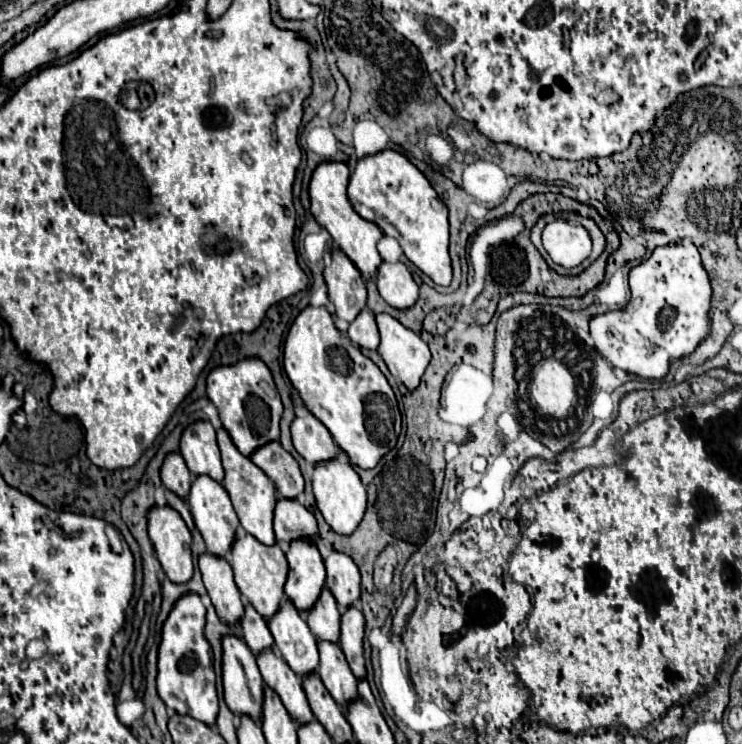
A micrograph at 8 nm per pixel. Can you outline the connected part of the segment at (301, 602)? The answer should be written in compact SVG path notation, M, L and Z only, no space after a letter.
M292 540L286 558L290 564L286 596L298 610L310 610L324 586L324 560L312 540Z

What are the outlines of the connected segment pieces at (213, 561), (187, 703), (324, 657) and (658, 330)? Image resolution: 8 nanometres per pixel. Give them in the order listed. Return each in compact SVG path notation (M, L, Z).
M204 552L198 556L198 566L202 572L204 586L208 590L208 596L218 612L218 616L226 624L240 622L244 614L244 602L240 596L240 590L236 588L232 568L226 558Z
M188 592L188 596L180 596L180 600L176 600L162 626L156 688L158 696L166 702L168 708L176 710L178 714L188 714L196 720L202 720L208 726L214 726L218 714L218 696L216 676L212 668L212 650L204 638L204 622L206 608L200 596L196 596L196 592Z
M318 640L318 652L318 674L332 698L342 706L354 700L358 696L356 676L352 676L352 670L348 668L348 662L344 660L344 652L340 650L340 646L328 644L328 640Z
M694 244L662 246L652 256L630 270L630 302L622 310L594 314L588 320L596 350L614 368L648 380L660 380L670 364L694 352L708 336L710 280L700 264Z

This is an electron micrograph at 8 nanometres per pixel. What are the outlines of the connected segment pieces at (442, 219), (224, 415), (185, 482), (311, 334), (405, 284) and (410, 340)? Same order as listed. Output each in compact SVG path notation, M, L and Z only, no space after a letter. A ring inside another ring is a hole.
M382 150L360 158L350 176L348 198L362 218L378 224L386 236L396 238L406 258L430 276L432 282L440 286L448 286L452 282L448 208L444 208L444 202L436 196L428 178L404 154L396 150Z
M256 356L238 360L230 366L218 366L208 374L208 398L220 412L220 420L228 430L236 448L250 456L258 446L264 446L270 440L278 440L280 436L280 416L282 416L282 402L276 390L274 378L270 368Z
M168 452L168 456L164 458L164 464L160 468L160 478L164 482L164 486L172 492L176 492L178 496L186 496L192 484L192 476L184 464L184 458L180 456L180 452Z
M306 306L292 322L284 342L284 370L306 408L330 430L354 466L374 468L396 446L400 410L386 376L336 328L334 316L324 306ZM370 394L374 394L374 416L366 416L364 406Z
M382 262L376 272L376 284L382 298L394 308L404 310L418 300L418 286L402 262Z
M378 314L376 322L380 330L378 354L386 362L390 374L398 378L408 392L414 392L430 362L428 346L416 332L404 328L388 314Z

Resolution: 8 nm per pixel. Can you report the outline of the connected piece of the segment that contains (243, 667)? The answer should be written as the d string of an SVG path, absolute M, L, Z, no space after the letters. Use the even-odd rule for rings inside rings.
M224 634L222 636L222 686L224 686L224 700L228 704L228 708L236 714L246 714L250 718L254 718L254 722L260 724L262 718L262 676L260 670L256 666L256 658L254 652L244 644L242 638L234 636L234 634Z

